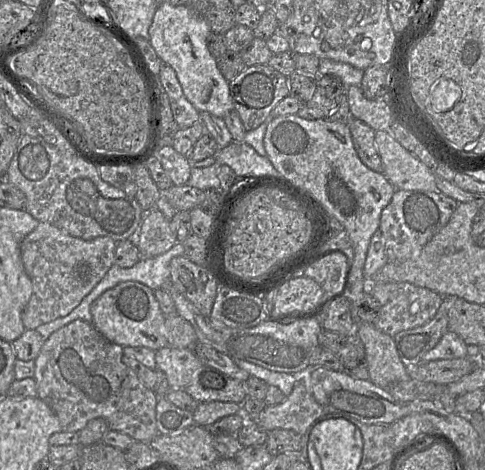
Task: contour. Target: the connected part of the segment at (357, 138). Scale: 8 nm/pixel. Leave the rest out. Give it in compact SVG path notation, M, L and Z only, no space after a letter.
M353 118L347 122L355 150L361 161L370 169L384 173L384 165L375 143L375 132L363 121Z

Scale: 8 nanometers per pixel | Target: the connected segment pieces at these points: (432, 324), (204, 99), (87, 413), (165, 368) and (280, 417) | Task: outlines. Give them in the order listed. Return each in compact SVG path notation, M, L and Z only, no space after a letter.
M443 296L436 315L424 325L404 330L393 338L399 356L406 367L415 366L423 361L423 356L437 345L448 331L448 312L457 296Z
M161 3L149 27L149 42L161 61L173 68L184 96L196 110L223 118L234 109L234 103L229 82L208 50L207 37L210 33L208 23L187 5Z
M77 319L52 333L45 340L35 362L33 379L37 397L45 402L58 417L63 432L79 432L95 418L104 418L109 430L130 436L135 442L150 443L160 432L156 423L158 396L147 388L137 374L127 367L122 358L123 347L109 342L92 325Z
M166 346L155 352L156 368L165 373L170 389L186 388L202 370L193 347Z
M298 381L283 402L267 405L254 420L248 420L267 432L289 429L304 435L310 426L324 415L323 407L316 401L303 381Z

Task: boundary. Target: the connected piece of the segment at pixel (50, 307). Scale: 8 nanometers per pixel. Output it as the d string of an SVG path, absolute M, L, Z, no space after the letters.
M40 222L20 245L22 263L33 287L30 301L21 314L25 329L35 330L74 310L114 264L116 245L117 242L108 236L83 240Z

